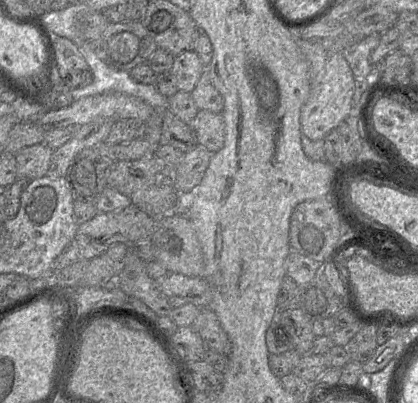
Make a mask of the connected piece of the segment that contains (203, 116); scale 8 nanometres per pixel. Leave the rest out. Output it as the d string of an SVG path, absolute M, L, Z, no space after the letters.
M199 110L189 125L195 136L197 145L203 147L211 154L223 147L225 125L221 113Z

